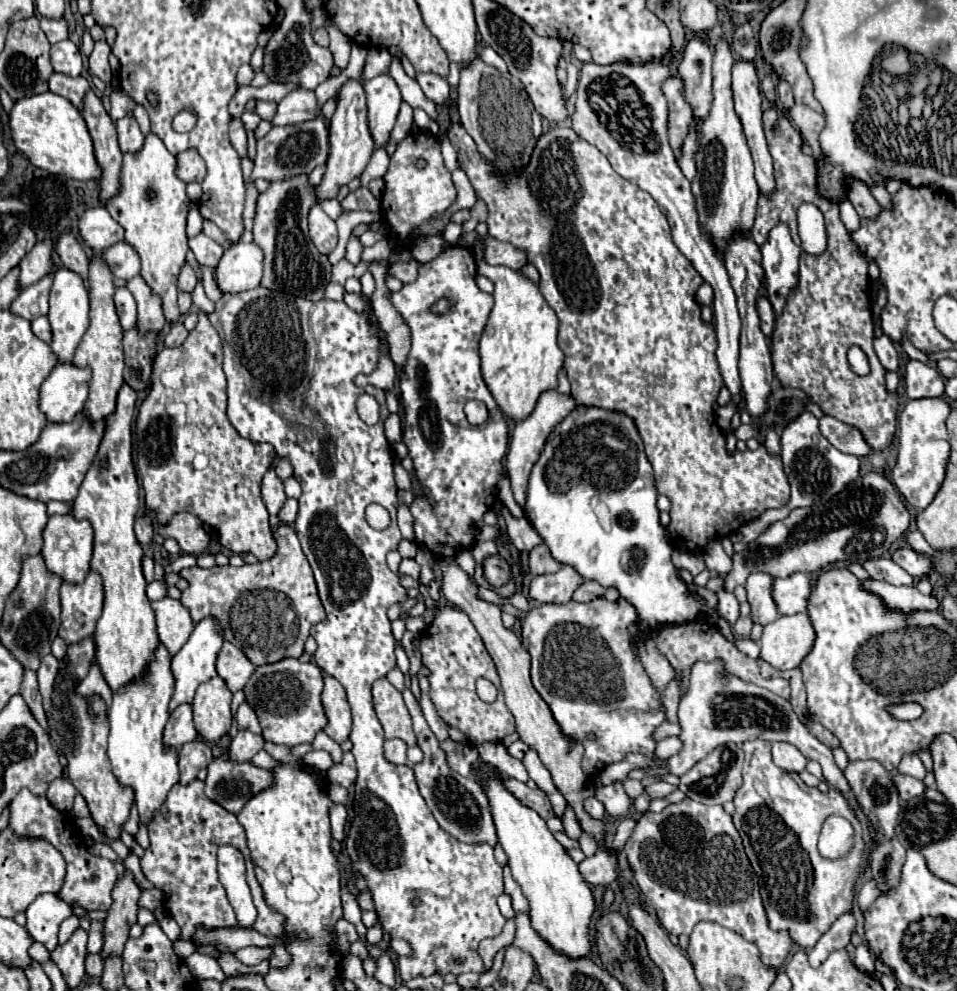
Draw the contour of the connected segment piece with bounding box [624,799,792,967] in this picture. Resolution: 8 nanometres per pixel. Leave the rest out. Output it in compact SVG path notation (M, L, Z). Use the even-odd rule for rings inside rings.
M684 799L682 803L668 805L662 813L644 813L638 819L638 825L630 835L624 851L642 895L656 911L658 921L668 933L688 935L696 923L714 921L726 929L736 931L746 941L756 943L766 965L782 965L782 961L790 953L792 939L786 933L772 933L772 929L768 927L758 891L758 879L746 859L742 839L732 823L732 817L724 811L722 805L708 807L702 803L694 803L692 799Z

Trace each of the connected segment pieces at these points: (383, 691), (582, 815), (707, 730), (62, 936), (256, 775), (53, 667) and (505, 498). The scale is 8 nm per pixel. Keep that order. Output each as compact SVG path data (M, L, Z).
M378 679L374 683L372 701L374 701L374 711L384 727L384 737L402 739L408 747L416 745L412 719L404 705L402 693L388 679Z
M438 559L444 571L444 581L442 581L442 595L448 599L450 605L458 607L464 611L470 621L474 623L476 631L480 633L490 657L494 659L498 667L498 675L502 681L502 691L506 697L506 707L516 719L516 733L520 735L520 741L524 741L530 749L534 749L542 761L542 765L550 771L554 785L558 791L564 795L568 807L576 813L576 819L582 827L584 833L592 835L598 843L598 847L604 847L604 821L594 819L586 809L584 809L584 799L590 797L594 791L588 789L588 777L582 769L582 753L584 747L580 741L568 737L562 733L562 727L554 719L548 703L538 695L530 681L530 653L524 649L520 639L502 625L500 621L500 607L486 603L476 597L476 585L470 583L470 577L466 571L462 571L458 565L454 565L454 559Z
M696 663L690 673L690 689L680 701L678 707L680 717L680 741L682 749L678 755L664 761L660 767L668 769L668 773L682 777L686 775L698 761L702 761L710 751L714 751L722 743L742 745L744 741L764 739L764 741L786 741L798 747L808 759L816 759L822 765L824 779L834 785L844 795L850 791L850 785L844 773L836 767L830 747L822 745L810 731L800 723L788 699L778 697L776 693L758 687L754 683L742 683L724 673L722 663Z
M72 915L72 917L64 919L64 921L62 921L62 925L60 925L60 933L58 933L58 941L60 941L60 945L62 945L62 943L66 943L66 941L70 939L70 935L72 935L78 927L80 927L80 921L78 921L78 917L76 917L76 915Z
M214 759L208 765L206 795L230 813L238 815L242 807L260 791L272 787L274 777L270 771L252 763L234 763Z
M52 654L47 655L40 662L40 667L37 671L39 691L43 699L43 707L46 717L50 717L52 708L51 694L53 691L53 683L58 673L60 661Z
M502 471L502 479L498 481L498 497L512 511L514 517L524 517L524 511L514 503L514 497L512 497L512 491L510 491L510 481L506 471Z

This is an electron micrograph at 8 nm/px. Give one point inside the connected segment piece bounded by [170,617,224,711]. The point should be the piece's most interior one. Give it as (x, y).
(194, 663)

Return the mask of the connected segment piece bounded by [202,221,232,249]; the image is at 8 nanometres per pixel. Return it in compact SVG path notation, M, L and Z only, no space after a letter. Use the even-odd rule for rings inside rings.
M204 221L204 229L202 229L202 231L204 231L208 237L212 237L214 241L218 241L224 249L232 245L232 241L228 241L228 237L224 235L224 231L222 231L218 225L214 225L212 221Z

